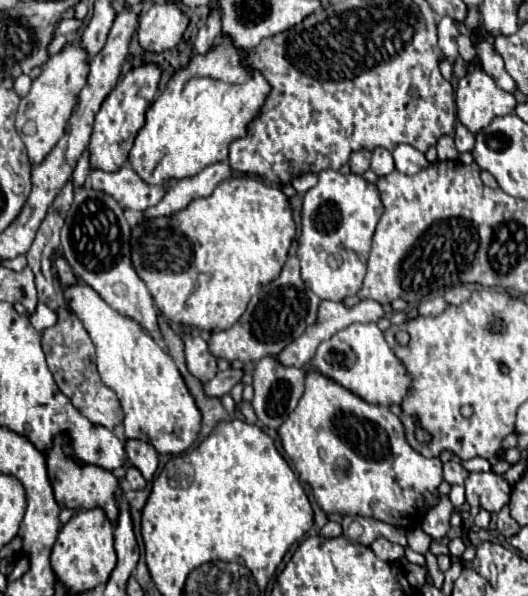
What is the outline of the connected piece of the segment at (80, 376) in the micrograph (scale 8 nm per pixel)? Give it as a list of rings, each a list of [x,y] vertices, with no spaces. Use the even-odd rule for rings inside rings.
[[[63,305],[57,307],[57,323],[41,333],[41,343],[43,343],[43,351],[47,355],[49,371],[53,373],[59,389],[71,399],[73,407],[79,409],[95,425],[113,429],[117,423],[121,423],[123,411],[121,411],[119,399],[109,387],[105,387],[101,383],[95,361],[93,361],[95,347],[93,347],[87,331],[83,329],[81,321],[77,319],[77,315],[71,313]]]

